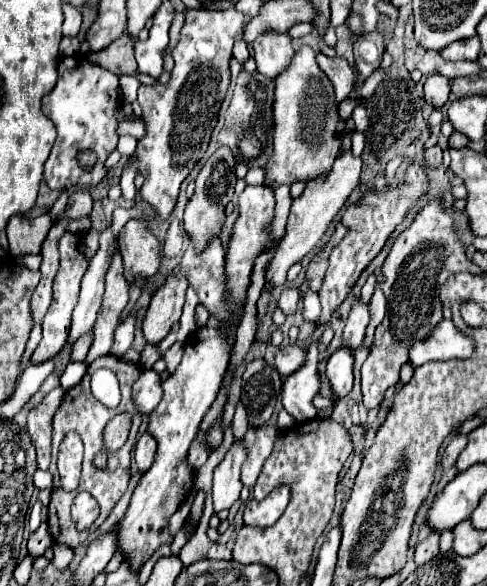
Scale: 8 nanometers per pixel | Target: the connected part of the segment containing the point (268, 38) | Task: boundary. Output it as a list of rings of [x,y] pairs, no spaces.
[[[278,31],[260,33],[258,39],[254,39],[252,49],[254,49],[254,61],[258,65],[258,71],[270,79],[274,79],[288,65],[288,59],[294,51],[290,35]]]

